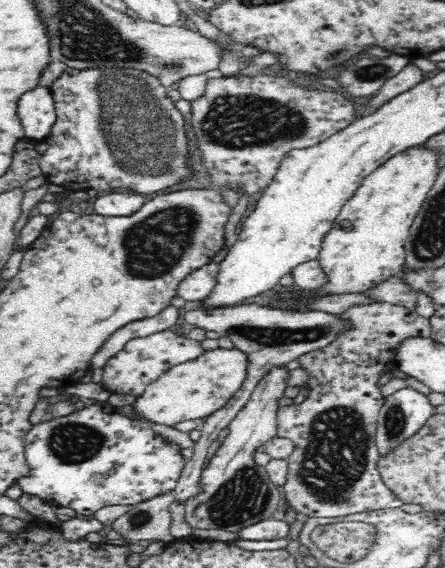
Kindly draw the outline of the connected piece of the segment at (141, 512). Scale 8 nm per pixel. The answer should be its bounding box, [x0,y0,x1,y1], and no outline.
[109,493,178,544]

